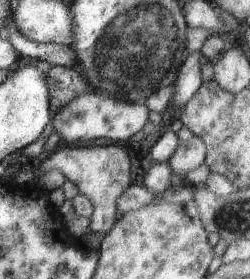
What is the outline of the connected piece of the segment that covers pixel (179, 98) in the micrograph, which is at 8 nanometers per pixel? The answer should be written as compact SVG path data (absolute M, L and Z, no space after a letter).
M194 51L189 54L189 57L184 61L180 67L179 79L175 82L175 95L173 96L173 103L175 105L184 104L200 90L204 84L202 80L202 65L205 62L203 52Z

